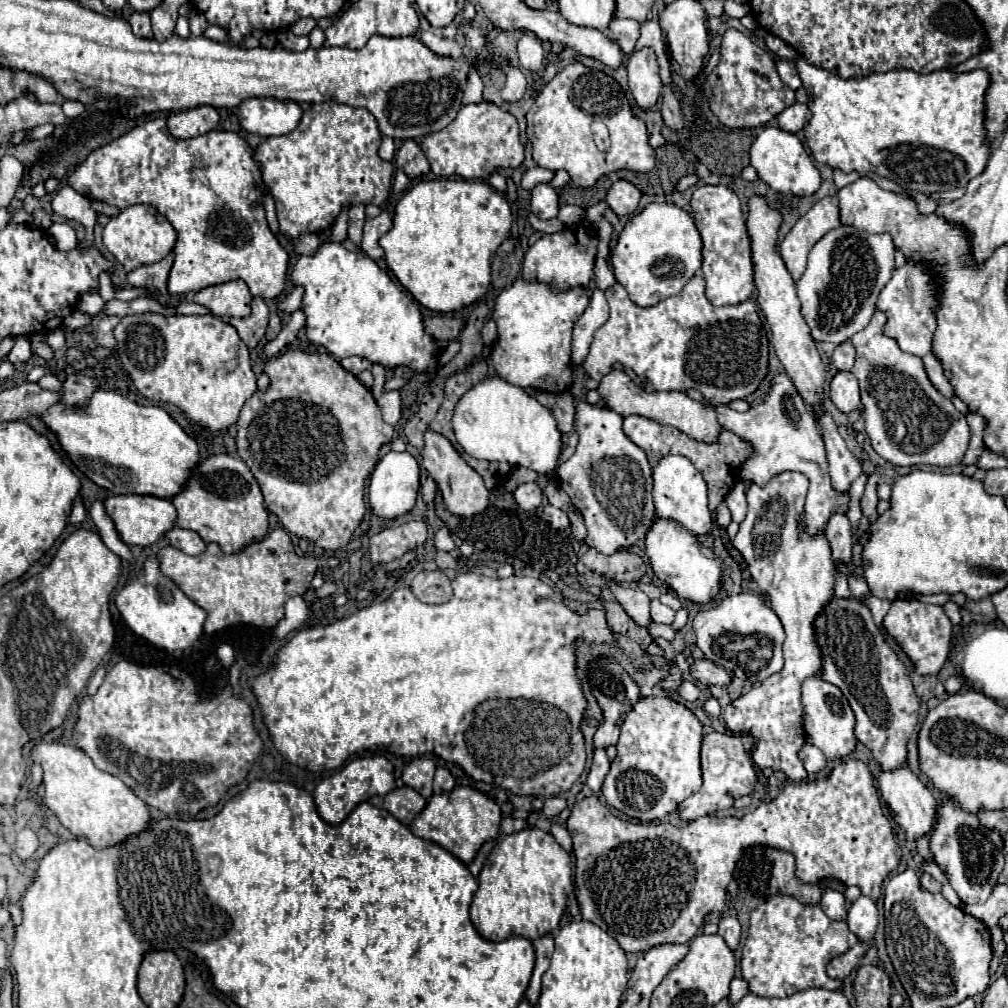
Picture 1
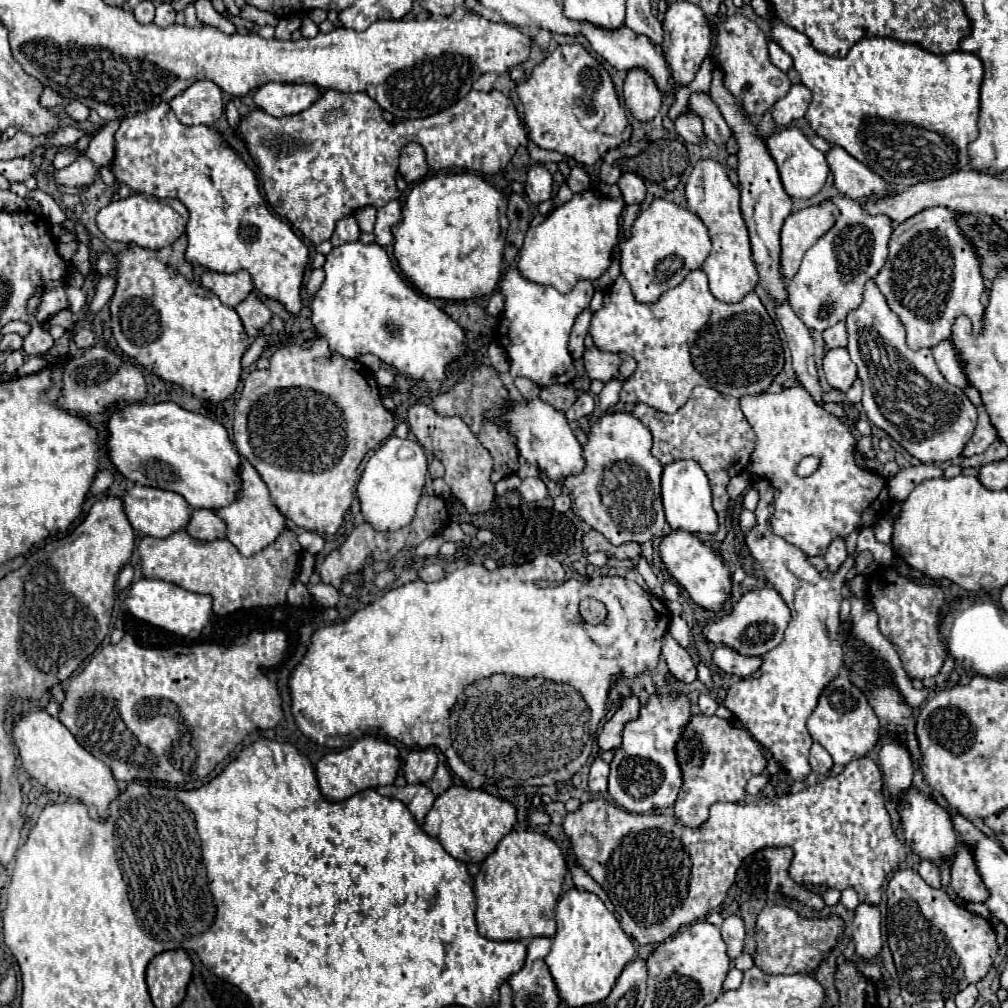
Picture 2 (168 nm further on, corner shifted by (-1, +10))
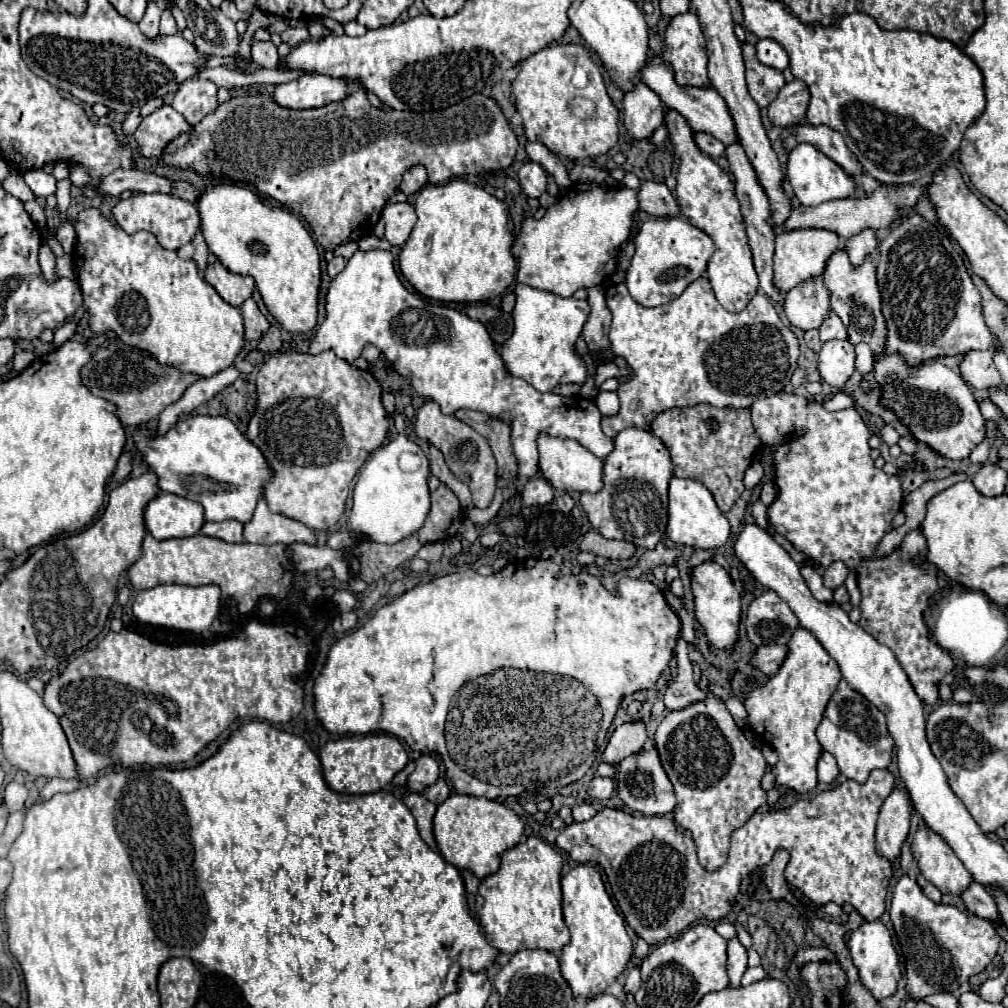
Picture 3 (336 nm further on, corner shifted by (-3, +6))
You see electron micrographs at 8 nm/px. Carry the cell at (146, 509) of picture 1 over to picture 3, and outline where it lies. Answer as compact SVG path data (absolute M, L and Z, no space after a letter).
M160 492L146 504L144 526L156 540L186 538L200 532L204 510L198 502Z

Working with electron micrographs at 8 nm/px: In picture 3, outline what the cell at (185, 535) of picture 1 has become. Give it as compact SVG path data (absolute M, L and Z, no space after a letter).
M236 520L224 522L204 522L200 534L220 538L224 542L242 542L242 524Z

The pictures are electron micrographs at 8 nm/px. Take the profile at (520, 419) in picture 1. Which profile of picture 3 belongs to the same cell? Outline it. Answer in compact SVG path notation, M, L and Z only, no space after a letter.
M546 432L538 436L538 454L540 462L538 468L542 476L556 488L564 492L598 492L602 488L602 460L586 450L578 440L568 438L554 438Z

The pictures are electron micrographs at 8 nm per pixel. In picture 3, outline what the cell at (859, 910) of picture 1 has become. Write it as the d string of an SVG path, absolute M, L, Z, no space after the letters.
M876 920L876 922L864 922L855 931L851 932L848 940L848 948L852 954L852 960L860 972L862 984L872 992L876 1000L888 998L896 990L896 982L900 980L900 968L898 968L898 954L892 944L892 936L888 934L886 926Z

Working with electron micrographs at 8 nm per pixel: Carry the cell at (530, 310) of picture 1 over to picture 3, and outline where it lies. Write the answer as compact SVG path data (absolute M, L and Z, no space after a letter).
M520 282L514 286L514 294L514 332L502 350L502 360L510 374L526 380L538 392L552 392L558 384L584 384L586 366L576 354L574 342L590 314L588 300L564 298Z

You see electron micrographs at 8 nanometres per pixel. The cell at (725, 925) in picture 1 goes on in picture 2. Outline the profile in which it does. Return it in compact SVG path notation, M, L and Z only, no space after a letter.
M728 916L720 926L722 938L728 946L728 958L736 960L744 948L744 922L740 916Z

